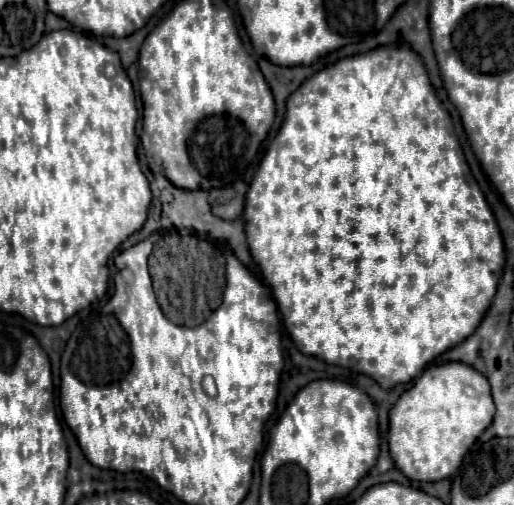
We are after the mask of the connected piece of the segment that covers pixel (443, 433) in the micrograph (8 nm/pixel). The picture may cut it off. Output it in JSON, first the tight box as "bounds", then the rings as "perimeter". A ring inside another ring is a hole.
{"bounds":[388,362,494,482],"perimeter":[[[446,362],[438,366],[428,366],[416,384],[406,390],[390,410],[390,430],[388,448],[394,458],[396,468],[400,468],[406,478],[418,482],[436,482],[452,476],[462,462],[462,456],[474,444],[474,440],[490,426],[494,418],[494,402],[490,396],[488,380],[474,368],[462,362]]]}

